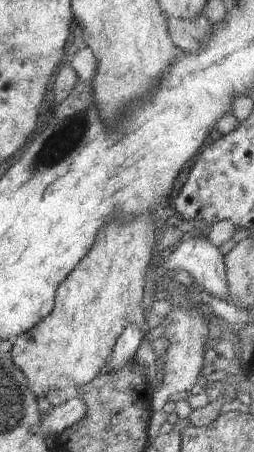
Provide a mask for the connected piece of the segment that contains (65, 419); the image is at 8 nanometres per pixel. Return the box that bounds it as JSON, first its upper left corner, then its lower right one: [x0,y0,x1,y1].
[42,398,86,433]

